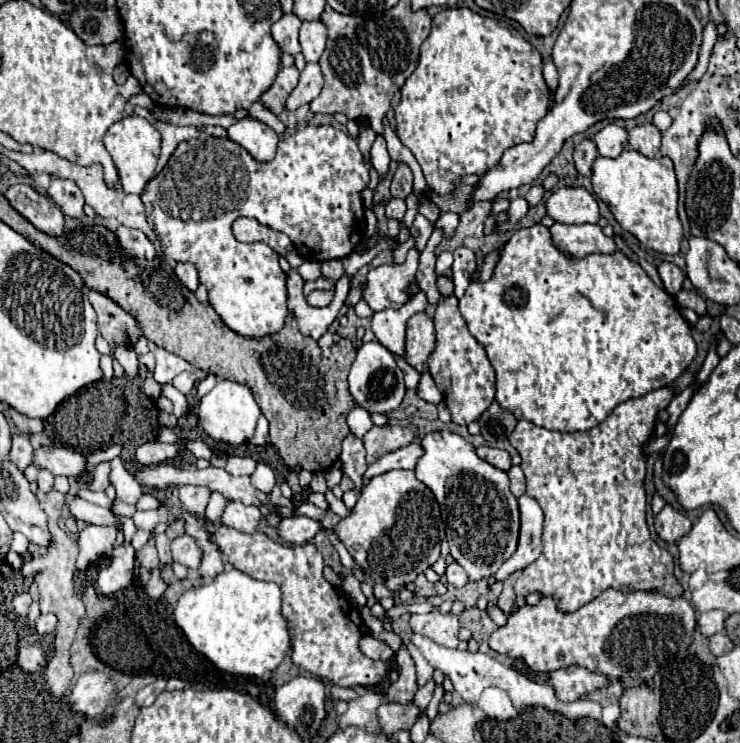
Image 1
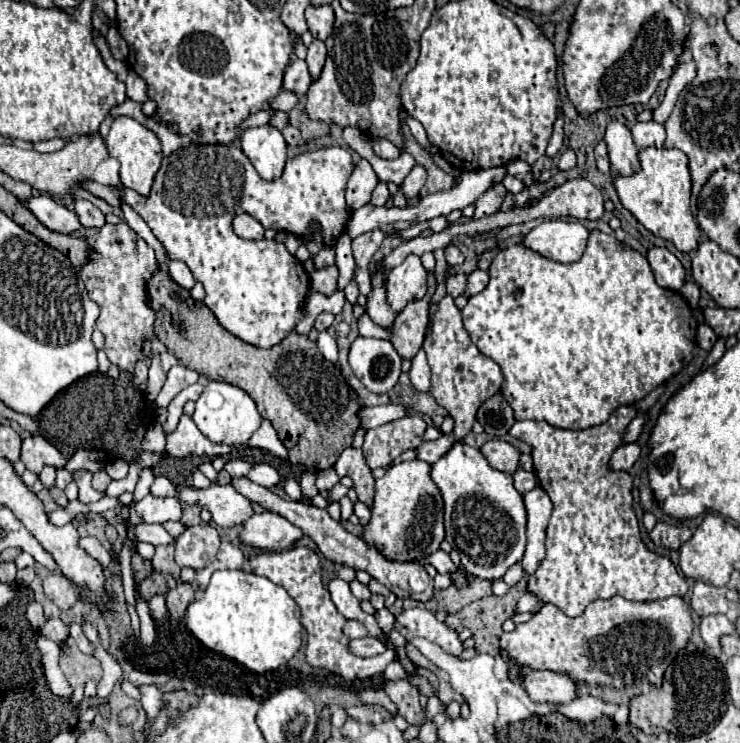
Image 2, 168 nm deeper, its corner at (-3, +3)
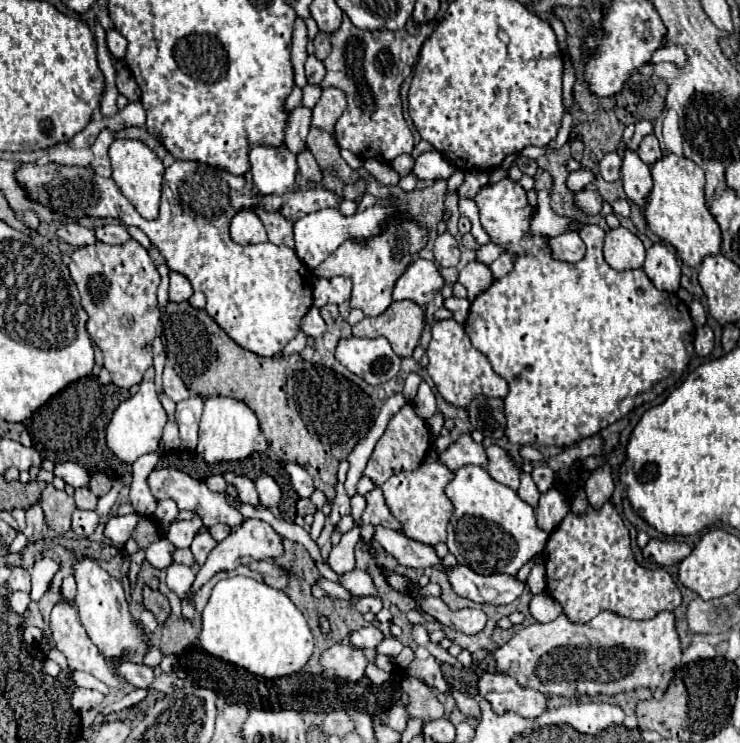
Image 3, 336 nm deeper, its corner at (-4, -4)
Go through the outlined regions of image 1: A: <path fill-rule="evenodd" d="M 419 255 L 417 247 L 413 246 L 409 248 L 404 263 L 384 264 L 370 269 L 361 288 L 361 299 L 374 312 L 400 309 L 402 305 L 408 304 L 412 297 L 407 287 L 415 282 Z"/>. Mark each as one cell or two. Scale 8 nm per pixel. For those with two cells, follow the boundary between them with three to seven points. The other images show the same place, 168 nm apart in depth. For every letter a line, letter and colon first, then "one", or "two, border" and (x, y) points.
A: one

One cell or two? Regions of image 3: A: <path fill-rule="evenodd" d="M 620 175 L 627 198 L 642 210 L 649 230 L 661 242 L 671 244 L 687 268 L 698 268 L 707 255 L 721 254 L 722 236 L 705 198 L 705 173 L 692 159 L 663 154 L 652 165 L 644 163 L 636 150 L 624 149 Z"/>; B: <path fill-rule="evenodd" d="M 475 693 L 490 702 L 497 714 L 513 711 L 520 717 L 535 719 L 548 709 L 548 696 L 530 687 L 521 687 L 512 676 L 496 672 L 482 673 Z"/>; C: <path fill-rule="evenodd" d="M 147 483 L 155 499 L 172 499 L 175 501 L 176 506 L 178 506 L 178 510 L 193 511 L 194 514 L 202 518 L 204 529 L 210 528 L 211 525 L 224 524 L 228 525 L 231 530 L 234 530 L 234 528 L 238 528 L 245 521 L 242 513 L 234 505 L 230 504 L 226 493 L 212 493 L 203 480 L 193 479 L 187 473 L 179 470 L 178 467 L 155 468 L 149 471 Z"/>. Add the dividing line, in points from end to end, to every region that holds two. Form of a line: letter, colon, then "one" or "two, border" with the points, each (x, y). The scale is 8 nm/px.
A: two, border (651, 165), (650, 176), (652, 185), (645, 198), (645, 202), (640, 207)
B: one
C: one

